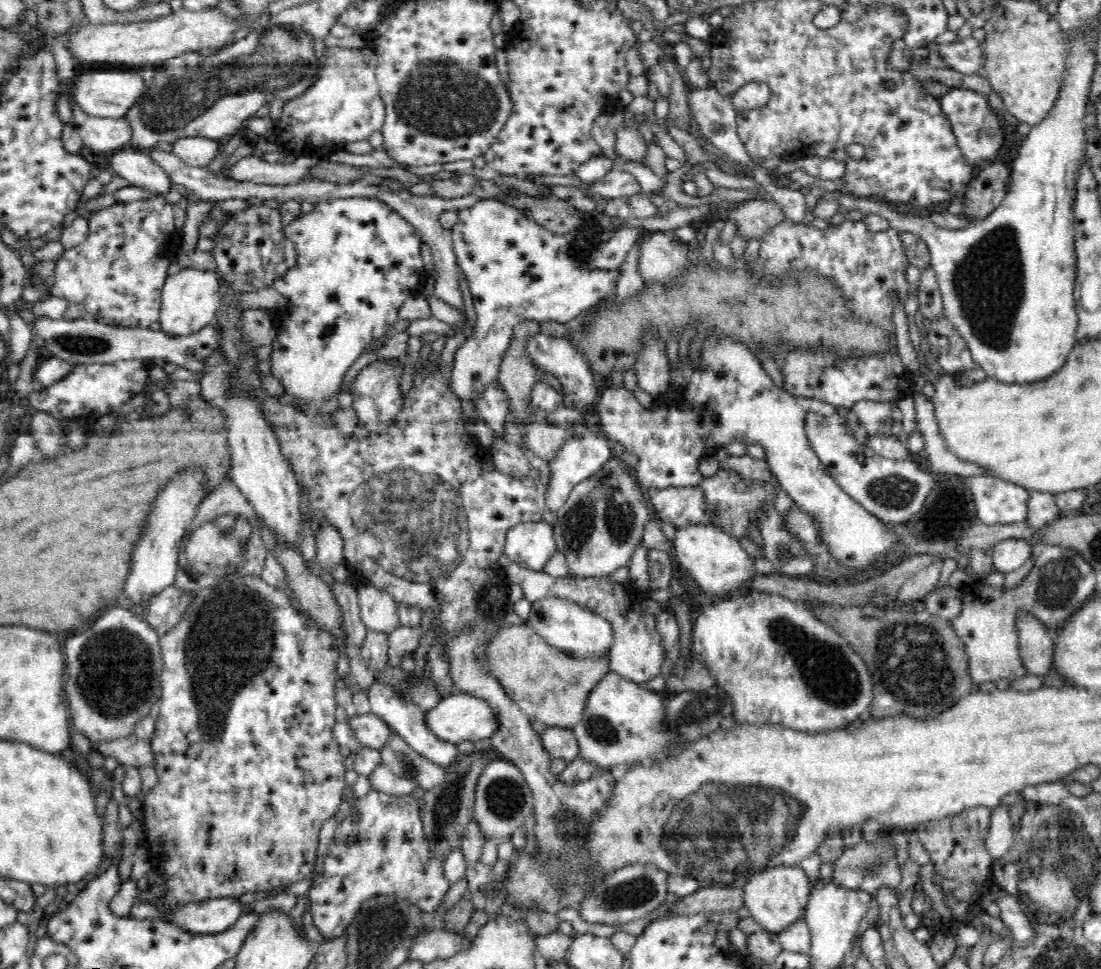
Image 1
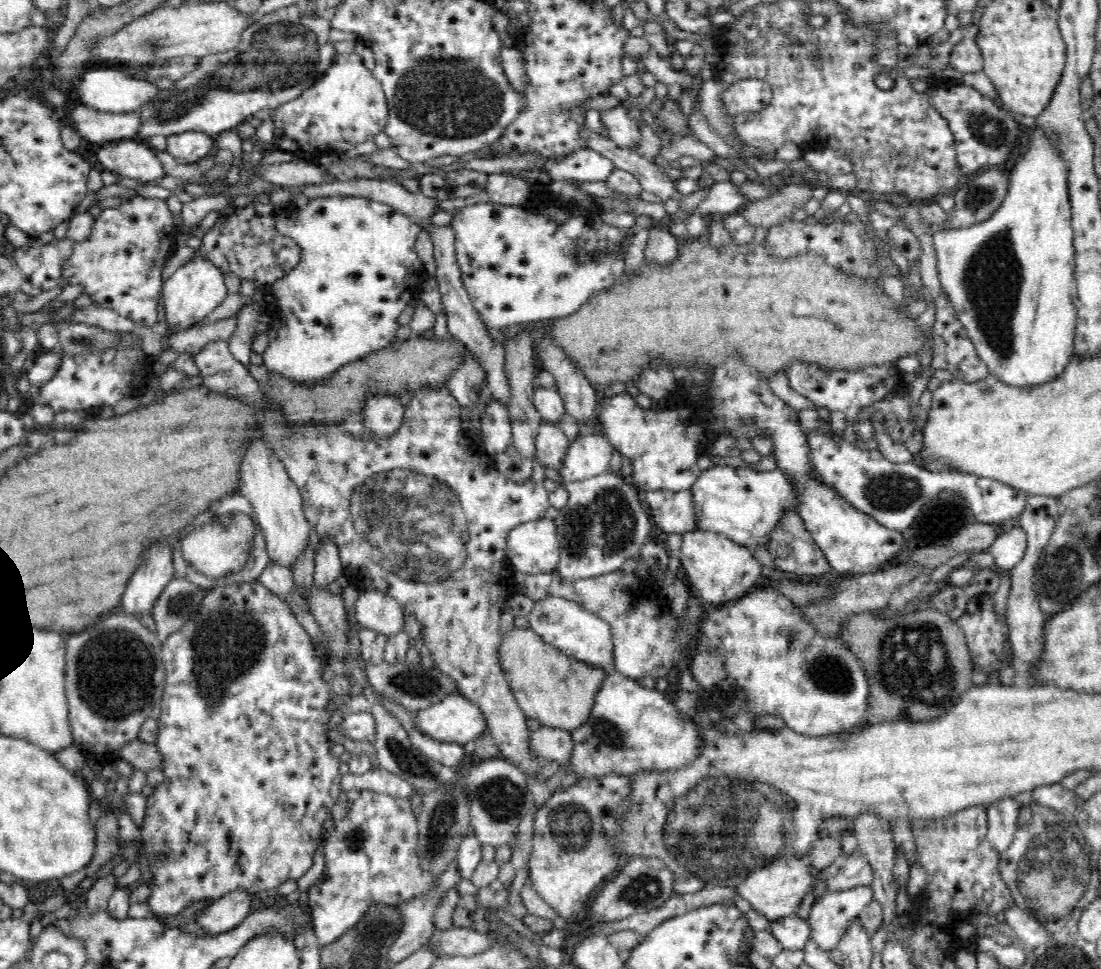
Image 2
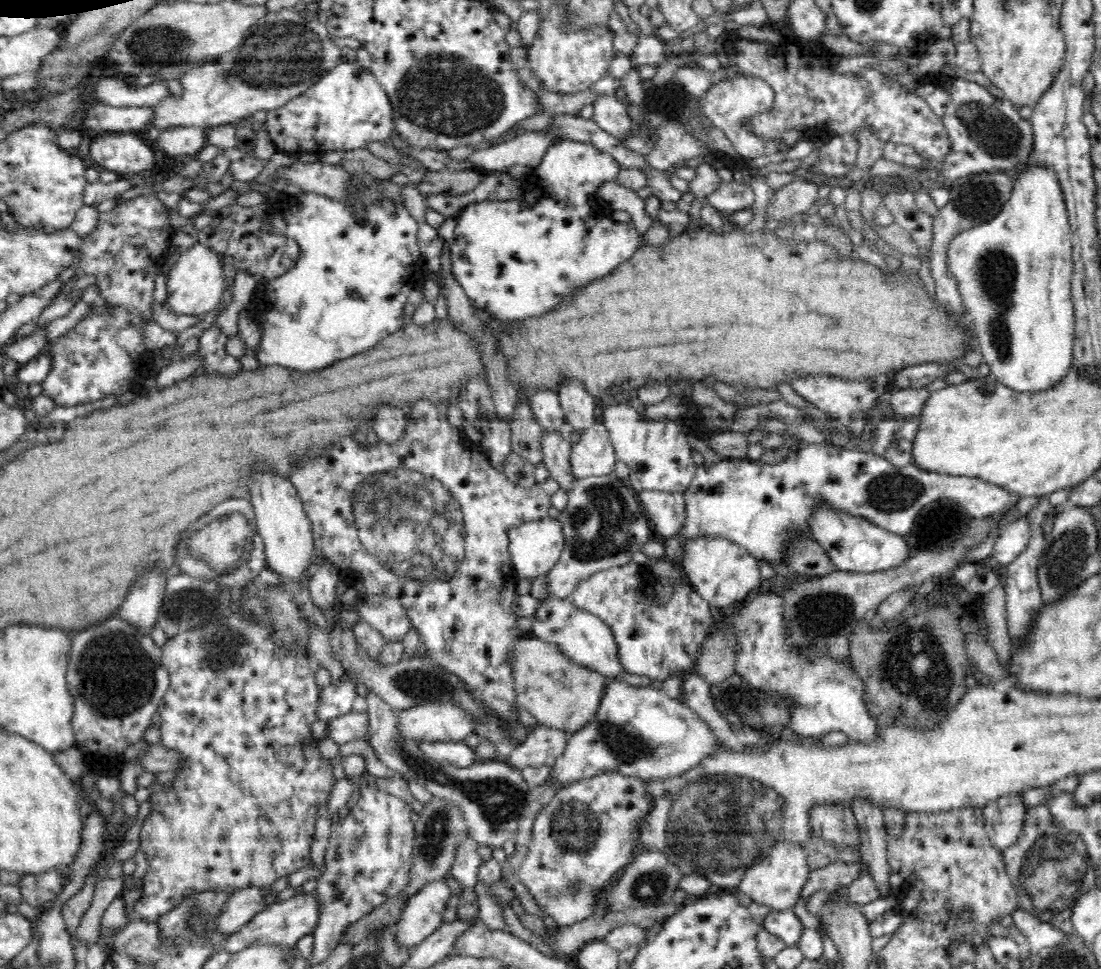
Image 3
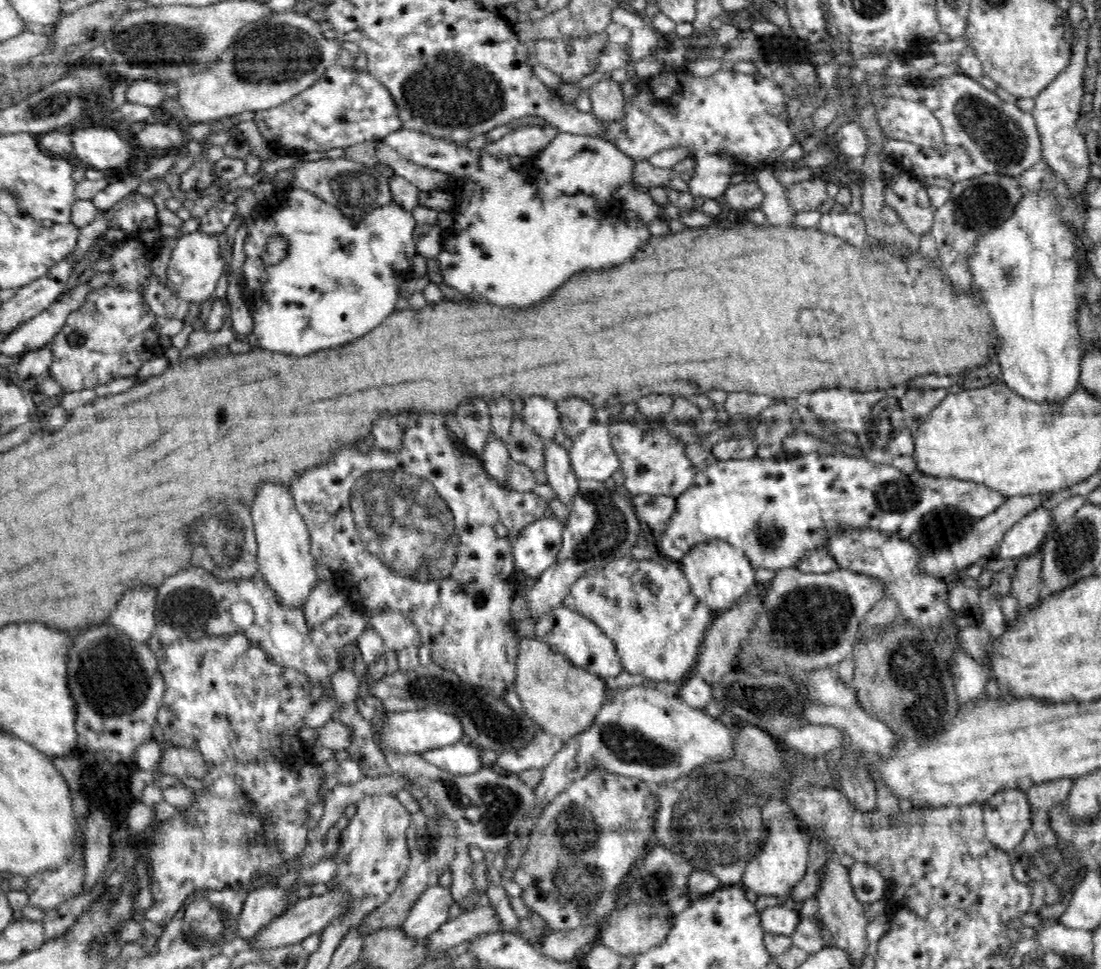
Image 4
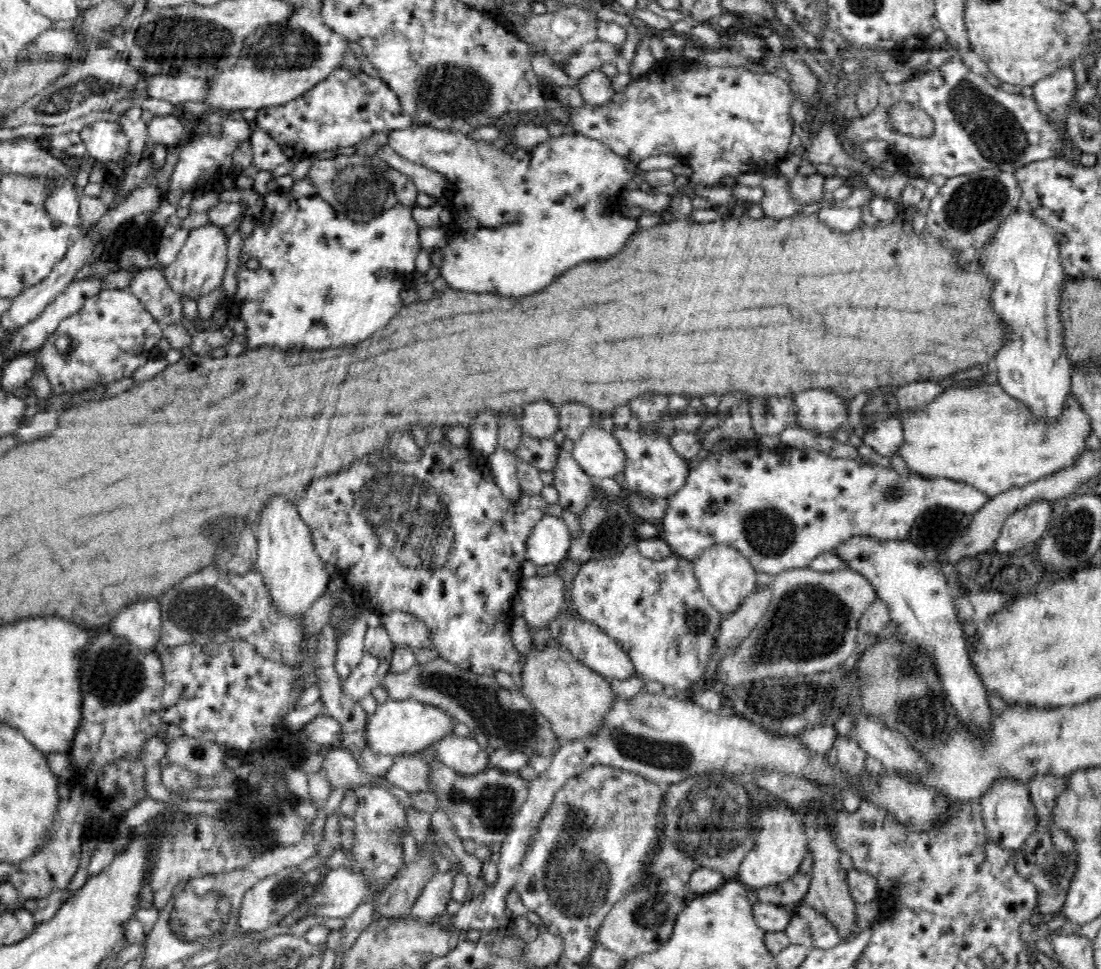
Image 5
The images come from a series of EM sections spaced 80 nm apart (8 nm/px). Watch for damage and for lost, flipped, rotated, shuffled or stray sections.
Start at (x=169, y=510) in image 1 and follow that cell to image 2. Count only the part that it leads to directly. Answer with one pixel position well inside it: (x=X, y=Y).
(x=157, y=571)

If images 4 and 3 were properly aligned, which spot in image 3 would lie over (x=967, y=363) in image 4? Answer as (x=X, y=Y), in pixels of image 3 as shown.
(x=958, y=359)

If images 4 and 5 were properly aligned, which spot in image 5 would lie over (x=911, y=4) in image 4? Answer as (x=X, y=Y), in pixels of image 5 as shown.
(x=910, y=2)

